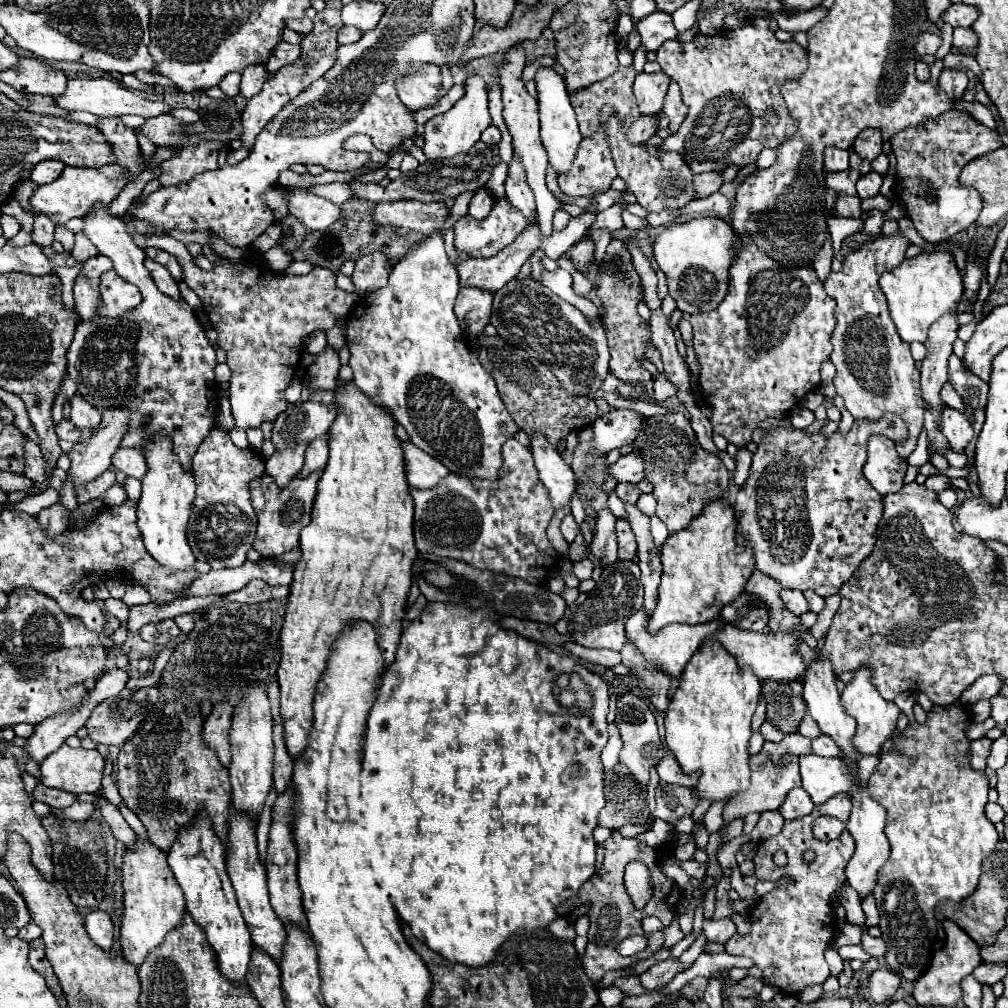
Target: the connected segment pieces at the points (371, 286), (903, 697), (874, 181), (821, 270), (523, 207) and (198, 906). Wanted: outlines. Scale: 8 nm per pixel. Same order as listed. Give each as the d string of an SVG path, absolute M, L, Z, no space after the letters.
M372 253L372 255L364 255L360 257L360 261L356 261L356 269L354 269L354 285L356 285L356 293L360 297L372 293L374 289L380 289L386 285L388 281L388 273L390 273L390 261L386 255L382 253Z
M905 691L894 700L896 705L898 705L900 708L901 712L907 715L910 723L913 723L915 721L913 707L916 703L916 696L916 693Z
M866 173L860 177L858 181L858 197L860 199L870 199L874 197L878 191L880 191L880 185L882 185L882 175L880 173Z
M828 243L828 245L824 245L824 249L822 249L822 255L818 255L818 259L814 261L814 271L818 273L820 281L826 281L826 279L828 279L828 273L832 271L832 269L830 269L832 259L834 259L834 251L832 251L832 243Z
M514 155L514 159L512 159L512 163L510 163L510 167L508 167L508 179L506 179L506 199L528 219L528 225L534 225L536 221L534 221L534 213L536 213L536 203L534 203L534 195L532 195L532 191L530 191L530 187L528 187L528 183L526 183L526 177L524 177L524 167L520 165L520 161L516 159L516 155Z
M206 815L196 817L194 823L180 831L178 841L172 845L168 853L168 865L180 889L184 891L186 911L192 915L194 923L204 929L206 939L216 953L220 973L234 985L244 985L248 963L252 957L252 941L242 919L242 913L238 909L230 877L226 873L226 855L222 843L214 835Z

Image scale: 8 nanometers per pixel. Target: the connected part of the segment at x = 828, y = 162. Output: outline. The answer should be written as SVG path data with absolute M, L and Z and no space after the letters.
M828 147L824 151L824 167L826 171L846 171L848 169L848 157L850 151L840 151L836 147Z

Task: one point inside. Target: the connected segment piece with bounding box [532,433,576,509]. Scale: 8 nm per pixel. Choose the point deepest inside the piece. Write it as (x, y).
(557, 477)

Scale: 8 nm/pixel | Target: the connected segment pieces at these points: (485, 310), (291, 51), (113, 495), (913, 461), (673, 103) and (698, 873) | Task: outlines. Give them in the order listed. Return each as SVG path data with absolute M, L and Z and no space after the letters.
M460 289L460 301L454 307L460 327L468 337L478 337L490 319L492 293L480 289Z
M280 41L276 45L276 49L272 49L270 59L266 61L266 69L268 71L278 71L284 65L290 65L292 61L296 61L300 57L300 45L292 45L286 41Z
M114 483L104 495L102 495L102 499L104 499L104 503L106 505L120 505L120 503L124 503L126 499L128 499L128 495L126 495L126 491L124 491L124 487L120 487L118 483Z
M926 431L920 433L918 437L918 445L914 449L914 453L906 459L908 465L914 465L914 467L922 467L930 461L930 455L928 455L928 437L926 437Z
M674 81L670 83L670 89L668 89L668 95L666 95L666 99L664 99L664 109L662 109L662 111L664 111L664 115L666 115L668 121L670 121L668 129L670 129L672 133L676 133L678 127L680 127L680 123L684 121L688 109L686 109L686 105L682 103L680 87L678 87Z
M680 861L680 867L694 879L702 881L704 879L704 873L706 873L706 865L700 865L696 861Z

